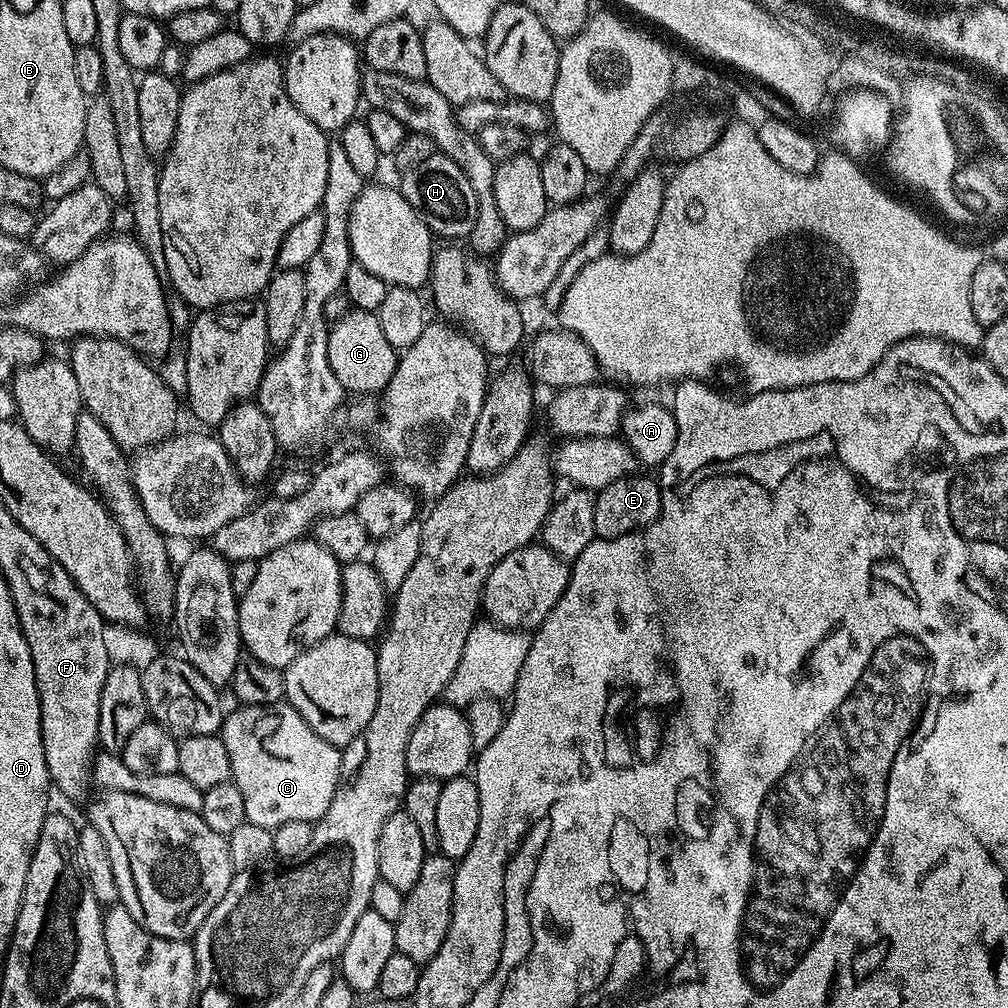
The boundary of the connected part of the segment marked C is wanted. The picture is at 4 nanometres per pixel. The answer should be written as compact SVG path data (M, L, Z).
M286 702L236 706L223 717L222 739L230 753L231 783L242 790L246 802L246 821L254 826L277 828L282 822L318 821L326 814L340 781L341 749L318 738L314 730Z

